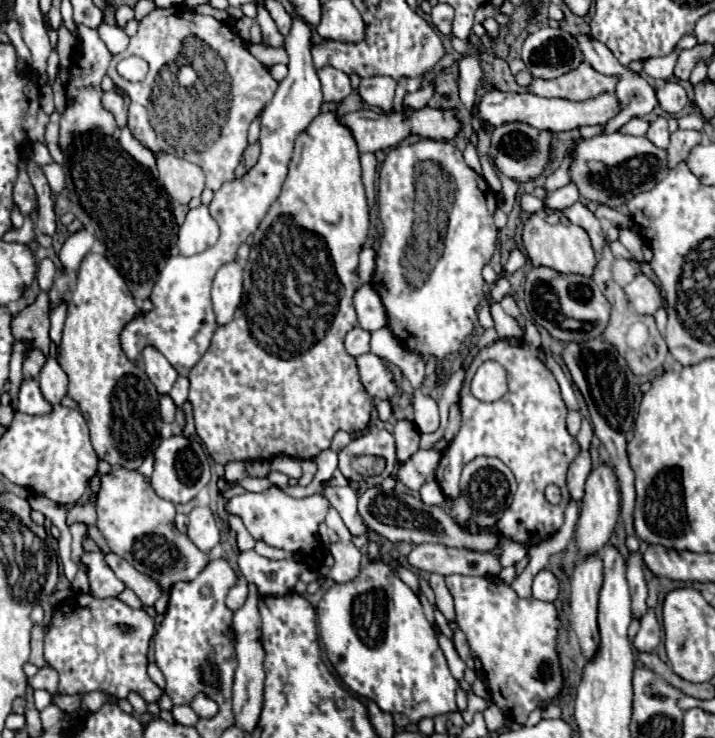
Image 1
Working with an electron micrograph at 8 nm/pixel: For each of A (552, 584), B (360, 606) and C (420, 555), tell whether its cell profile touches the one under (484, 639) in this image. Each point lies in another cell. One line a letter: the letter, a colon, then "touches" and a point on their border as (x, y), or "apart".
A: touches (543, 600)
B: apart
C: touches (471, 575)

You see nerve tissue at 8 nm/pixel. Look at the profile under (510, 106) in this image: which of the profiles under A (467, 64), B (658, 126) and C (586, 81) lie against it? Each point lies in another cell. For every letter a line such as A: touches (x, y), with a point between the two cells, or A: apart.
A: touches (476, 104)
B: apart
C: touches (568, 98)

